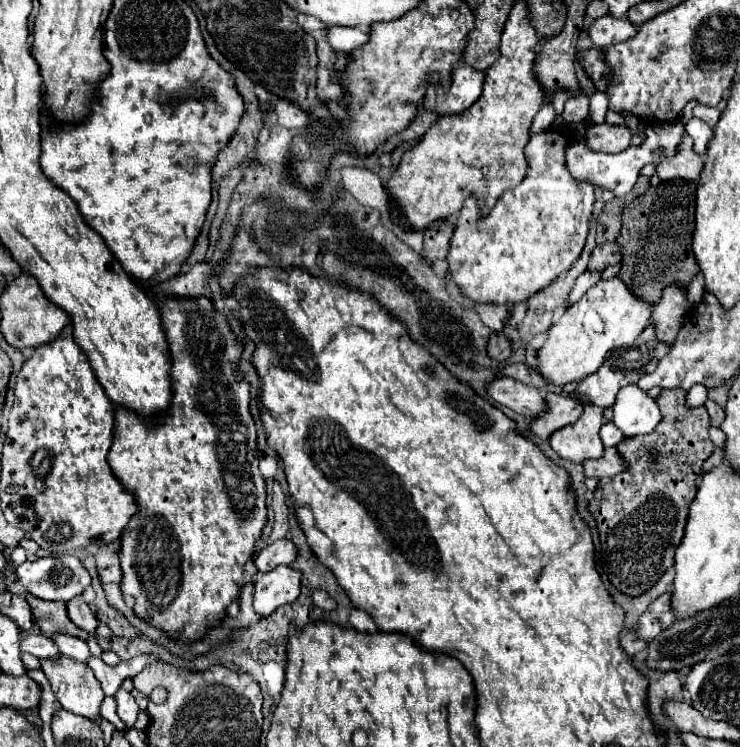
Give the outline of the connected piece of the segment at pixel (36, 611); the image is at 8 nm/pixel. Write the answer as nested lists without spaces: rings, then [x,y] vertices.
[[[31,594],[25,596],[29,606],[31,606],[31,612],[33,612],[33,618],[37,620],[41,632],[45,636],[51,636],[55,632],[59,634],[69,634],[69,636],[77,636],[81,640],[87,640],[87,632],[77,628],[69,616],[67,616],[67,610],[65,610],[65,604],[63,602],[47,602],[47,600],[41,600],[41,598],[35,598]]]

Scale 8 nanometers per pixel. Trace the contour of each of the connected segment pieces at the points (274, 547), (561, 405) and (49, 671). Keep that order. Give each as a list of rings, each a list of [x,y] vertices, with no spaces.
[[[277,540],[271,546],[263,548],[257,558],[255,558],[255,566],[261,572],[269,572],[281,564],[291,564],[297,558],[297,548],[291,540]]]
[[[551,392],[545,396],[545,400],[547,400],[549,410],[543,412],[539,418],[535,418],[531,424],[531,430],[543,440],[547,440],[555,430],[577,422],[583,412],[581,402],[571,396]]]
[[[59,656],[57,660],[41,660],[41,670],[51,684],[55,698],[67,712],[91,720],[99,718],[99,706],[105,694],[87,664]]]

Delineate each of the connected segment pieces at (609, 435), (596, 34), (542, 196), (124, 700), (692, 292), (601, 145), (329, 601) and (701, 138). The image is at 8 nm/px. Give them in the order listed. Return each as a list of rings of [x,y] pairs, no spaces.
[[[613,422],[603,424],[603,426],[601,426],[599,436],[601,436],[601,442],[603,442],[607,448],[609,448],[609,446],[617,446],[619,442],[623,442],[623,440],[625,440],[623,432],[621,432]]]
[[[611,16],[597,18],[589,28],[589,36],[591,36],[593,44],[601,50],[605,50],[611,44],[633,38],[635,32],[637,32],[637,28],[631,26],[631,22],[627,22],[627,18],[611,18]]]
[[[557,128],[533,134],[525,148],[525,156],[529,162],[525,182],[521,182],[521,186],[513,190],[507,190],[487,216],[481,216],[475,196],[465,200],[459,218],[455,222],[455,232],[447,256],[449,276],[461,288],[463,296],[469,296],[473,302],[479,304],[525,302],[539,290],[547,288],[559,274],[569,270],[571,264],[579,258],[589,234],[589,220],[595,204],[595,186],[591,186],[591,182],[577,182],[569,174],[565,166],[567,142],[569,138]]]
[[[119,688],[115,694],[115,700],[117,700],[117,716],[125,722],[125,726],[129,726],[129,728],[135,726],[137,716],[139,716],[139,706],[137,706],[135,698],[129,692],[125,692],[123,688]]]
[[[699,272],[699,274],[695,274],[695,278],[693,278],[693,280],[689,282],[689,286],[687,286],[689,304],[691,304],[691,306],[699,304],[699,302],[701,302],[701,296],[703,296],[703,292],[705,292],[705,286],[703,286],[703,274]]]
[[[603,122],[603,124],[591,126],[587,130],[585,138],[587,138],[587,146],[591,150],[615,154],[615,152],[621,152],[621,150],[625,150],[629,146],[633,134],[631,134],[631,130],[625,124],[611,126],[611,124]]]
[[[315,590],[313,592],[313,604],[323,608],[323,610],[335,610],[335,600],[325,590]]]
[[[691,118],[687,124],[685,124],[685,132],[693,138],[695,142],[695,152],[697,154],[705,154],[707,150],[707,144],[709,140],[713,138],[713,130],[699,118]]]

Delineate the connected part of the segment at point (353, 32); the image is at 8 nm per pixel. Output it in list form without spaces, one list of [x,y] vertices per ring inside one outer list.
[[[335,26],[335,28],[329,28],[329,30],[327,30],[327,40],[329,40],[329,44],[331,44],[337,52],[349,54],[349,52],[361,48],[361,46],[369,40],[369,30]]]

